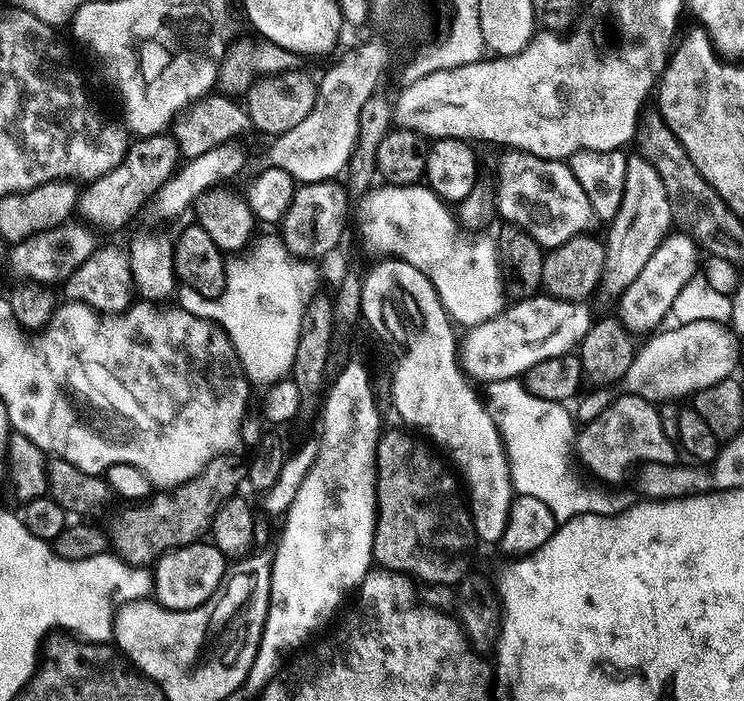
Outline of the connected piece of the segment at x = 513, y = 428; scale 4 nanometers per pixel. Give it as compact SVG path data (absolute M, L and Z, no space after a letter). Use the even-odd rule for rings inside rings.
M519 377L487 383L484 401L507 450L513 491L544 502L557 523L588 512L604 517L618 516L639 503L640 496L635 489L607 495L596 490L578 490L577 482L568 472L576 425L567 405L531 394Z

